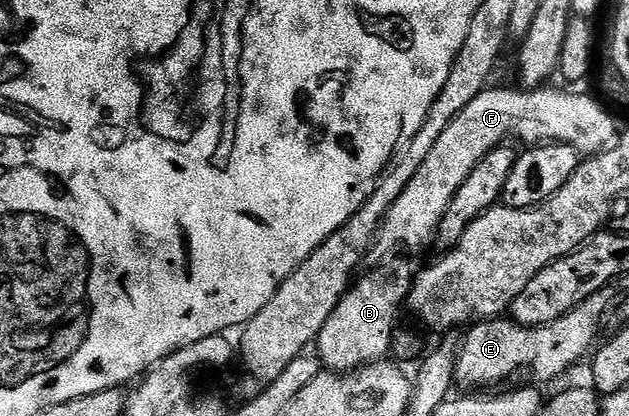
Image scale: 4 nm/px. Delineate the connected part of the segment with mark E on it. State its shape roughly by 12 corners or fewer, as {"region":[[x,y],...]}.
{"region":[[606,289],[542,327],[474,322],[456,382],[489,387],[520,371],[541,384],[594,350]]}

